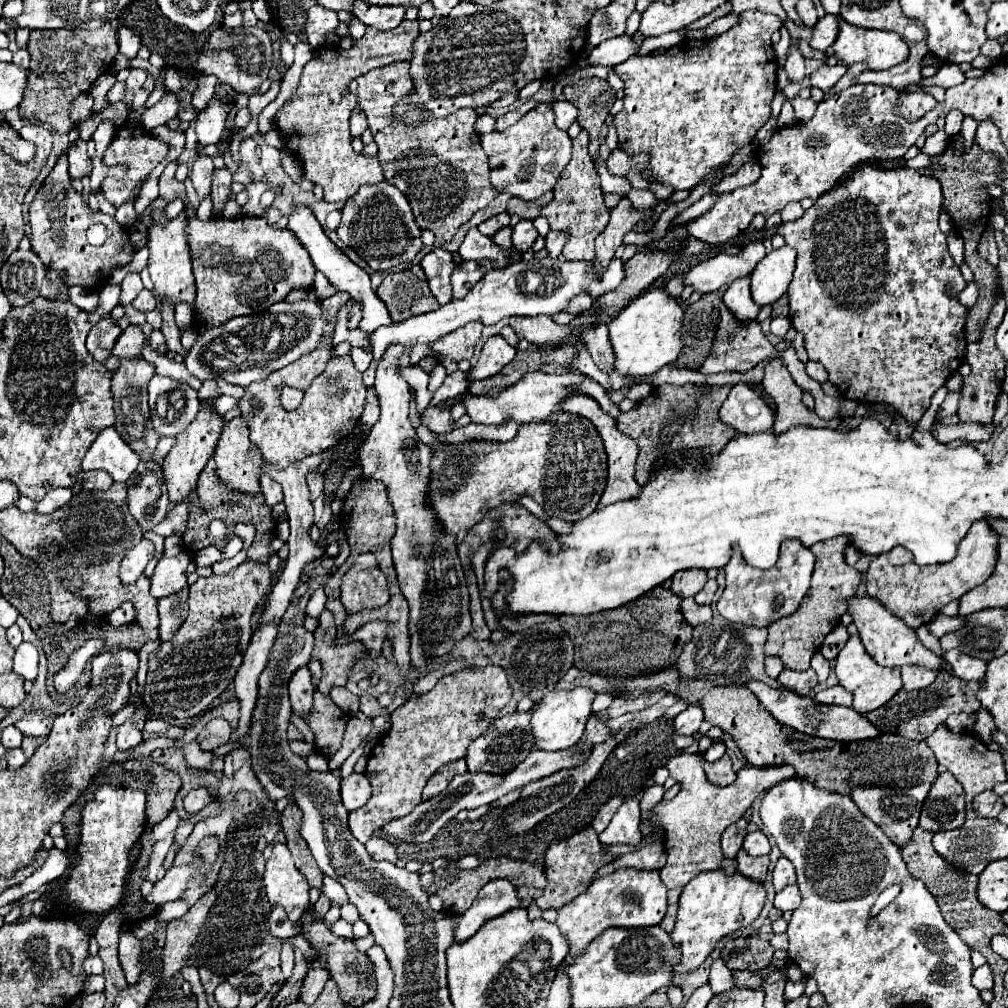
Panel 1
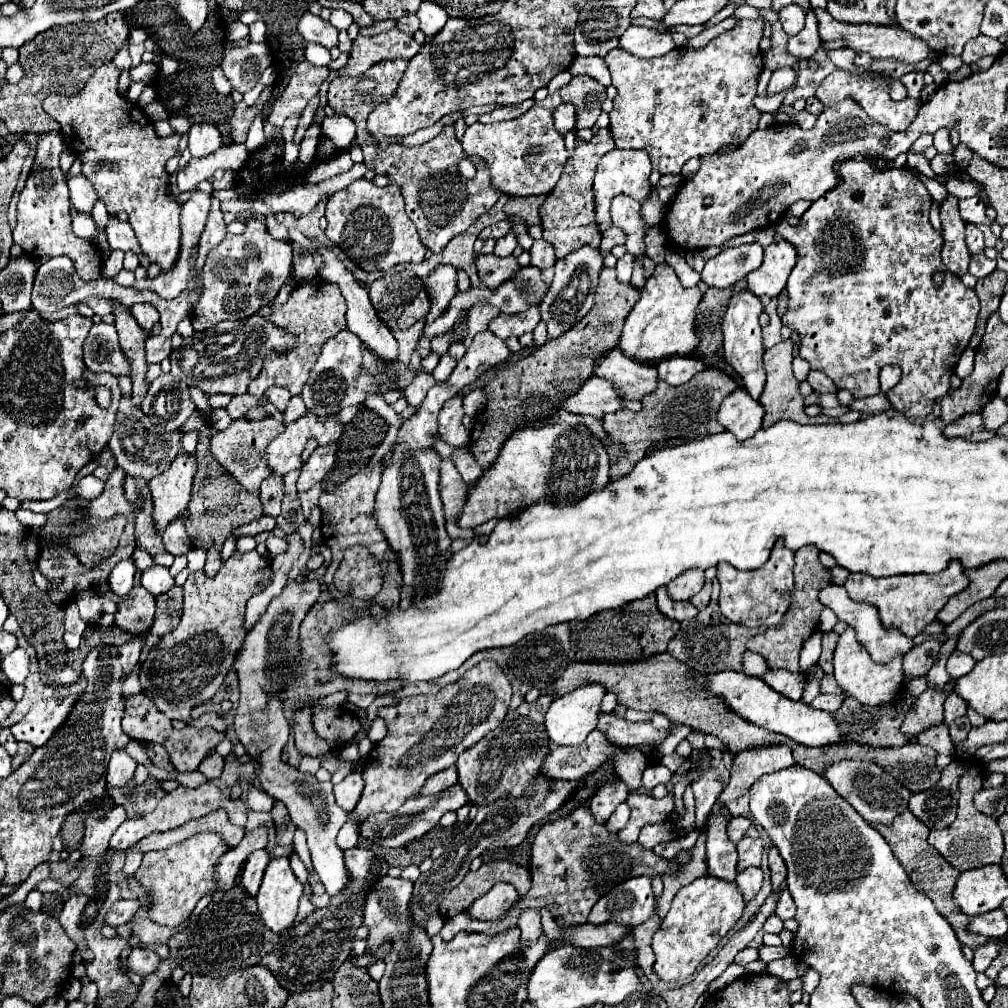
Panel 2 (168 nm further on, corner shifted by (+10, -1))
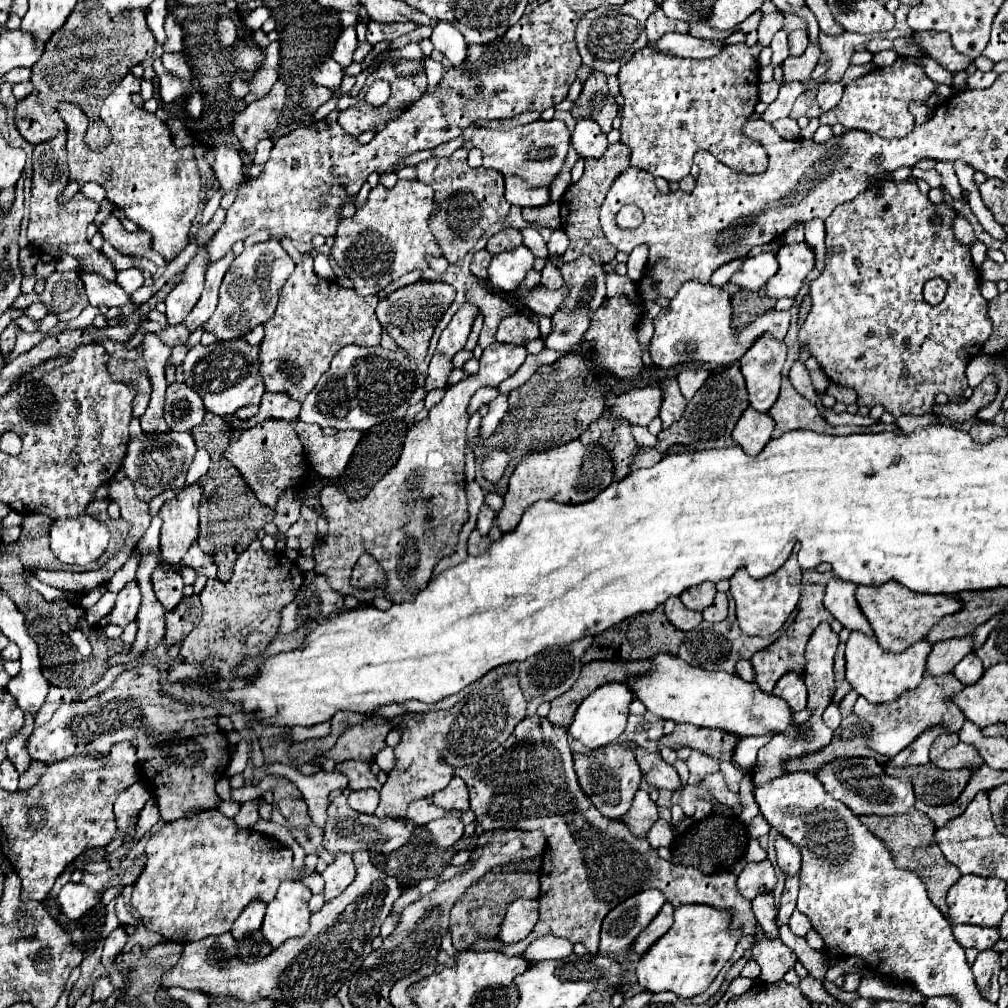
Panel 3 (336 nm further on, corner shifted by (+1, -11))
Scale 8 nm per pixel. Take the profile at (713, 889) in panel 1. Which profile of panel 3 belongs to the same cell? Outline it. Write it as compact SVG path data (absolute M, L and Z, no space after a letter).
M683 904L673 912L673 926L637 962L637 980L649 992L673 992L679 998L693 998L707 990L723 964L731 958L741 932L731 930L733 914L705 904Z

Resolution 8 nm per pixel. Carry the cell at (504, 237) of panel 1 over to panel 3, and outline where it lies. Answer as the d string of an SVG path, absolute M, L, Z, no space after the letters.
M479 250L471 260L471 272L477 278L487 278L487 268L489 268L491 260L493 260L493 254L489 254L487 250Z

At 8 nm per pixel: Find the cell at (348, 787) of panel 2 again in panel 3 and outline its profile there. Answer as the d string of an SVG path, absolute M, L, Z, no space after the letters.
M375 788L351 792L349 798L347 798L347 804L349 804L349 808L353 808L357 812L373 814L375 808L377 808L377 804L379 804L379 792Z

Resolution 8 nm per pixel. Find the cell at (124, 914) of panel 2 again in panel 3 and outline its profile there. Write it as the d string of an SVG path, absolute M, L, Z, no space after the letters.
M117 926L107 938L105 938L105 948L103 948L103 966L109 968L115 960L115 956L123 950L127 940L127 932L123 926Z

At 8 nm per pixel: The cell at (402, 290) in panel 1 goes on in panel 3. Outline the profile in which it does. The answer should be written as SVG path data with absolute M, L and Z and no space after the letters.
M419 280L411 286L403 286L403 288L395 290L393 294L389 294L387 298L383 298L377 306L377 320L401 348L405 348L415 360L423 360L427 356L427 346L433 336L433 330L435 330L439 318L443 316L443 312L453 302L453 298L455 298L453 286L441 284L441 282L437 284L437 282Z

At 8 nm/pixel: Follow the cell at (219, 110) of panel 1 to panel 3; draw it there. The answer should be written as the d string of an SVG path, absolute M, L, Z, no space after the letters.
M219 144L213 148L215 152L215 162L213 162L213 172L221 184L221 190L231 190L235 186L241 184L243 180L243 162L237 150L233 150L231 146Z

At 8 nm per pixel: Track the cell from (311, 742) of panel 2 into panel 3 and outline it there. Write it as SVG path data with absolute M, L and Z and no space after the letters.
M345 760L337 762L335 770L349 778L349 790L363 790L363 788L381 788L375 774L369 770L367 762L361 760Z

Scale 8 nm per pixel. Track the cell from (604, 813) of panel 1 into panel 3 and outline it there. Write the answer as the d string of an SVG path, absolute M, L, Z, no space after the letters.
M615 744L607 746L605 750L597 750L591 756L575 754L573 760L579 784L583 792L591 798L591 802L597 806L597 810L607 818L621 818L631 808L631 800L641 784L641 772L633 752L627 750L623 744Z

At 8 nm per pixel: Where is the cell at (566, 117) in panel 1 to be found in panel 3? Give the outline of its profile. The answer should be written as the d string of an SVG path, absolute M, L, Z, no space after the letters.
M577 120L575 130L571 134L571 142L581 158L597 158L605 148L609 146L607 134L597 128L597 122L593 120Z

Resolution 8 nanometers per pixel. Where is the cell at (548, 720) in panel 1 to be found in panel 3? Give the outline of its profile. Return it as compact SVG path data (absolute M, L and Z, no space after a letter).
M605 684L601 688L597 688L595 692L591 692L577 708L573 722L569 724L569 734L581 742L587 750L595 750L599 746L605 746L609 742L613 742L627 724L627 708L633 700L631 690L627 688L627 684Z

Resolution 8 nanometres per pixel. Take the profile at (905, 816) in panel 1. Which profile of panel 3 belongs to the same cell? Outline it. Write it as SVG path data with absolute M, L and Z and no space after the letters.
M841 758L825 764L817 778L825 786L825 790L835 798L841 800L847 808L851 808L857 816L893 816L905 814L915 804L913 786L901 778L887 776L883 768L873 758Z

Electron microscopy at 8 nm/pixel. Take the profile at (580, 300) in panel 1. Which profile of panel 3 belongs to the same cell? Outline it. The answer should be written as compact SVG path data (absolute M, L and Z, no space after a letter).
M579 256L575 262L563 264L561 274L563 274L563 280L565 280L565 288L569 288L569 292L567 292L561 308L551 316L553 328L551 328L551 334L545 340L545 346L553 348L561 354L567 354L577 344L583 342L583 336L585 336L585 332L591 324L589 322L591 314L605 300L605 270L603 270L603 264L589 260L589 256Z

